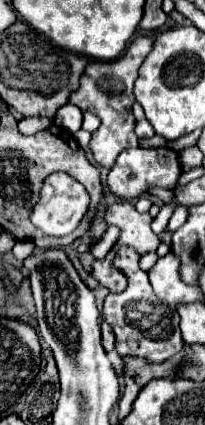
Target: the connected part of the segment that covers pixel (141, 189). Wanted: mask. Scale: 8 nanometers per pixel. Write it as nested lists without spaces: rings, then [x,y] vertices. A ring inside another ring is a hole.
[[[134,147],[134,149],[126,149],[118,155],[114,167],[108,173],[108,187],[118,197],[136,199],[136,197],[148,193],[148,185],[158,185],[164,189],[176,187],[180,173],[182,173],[182,167],[180,167],[178,153],[174,149],[168,149],[168,147],[160,147],[160,149]]]

